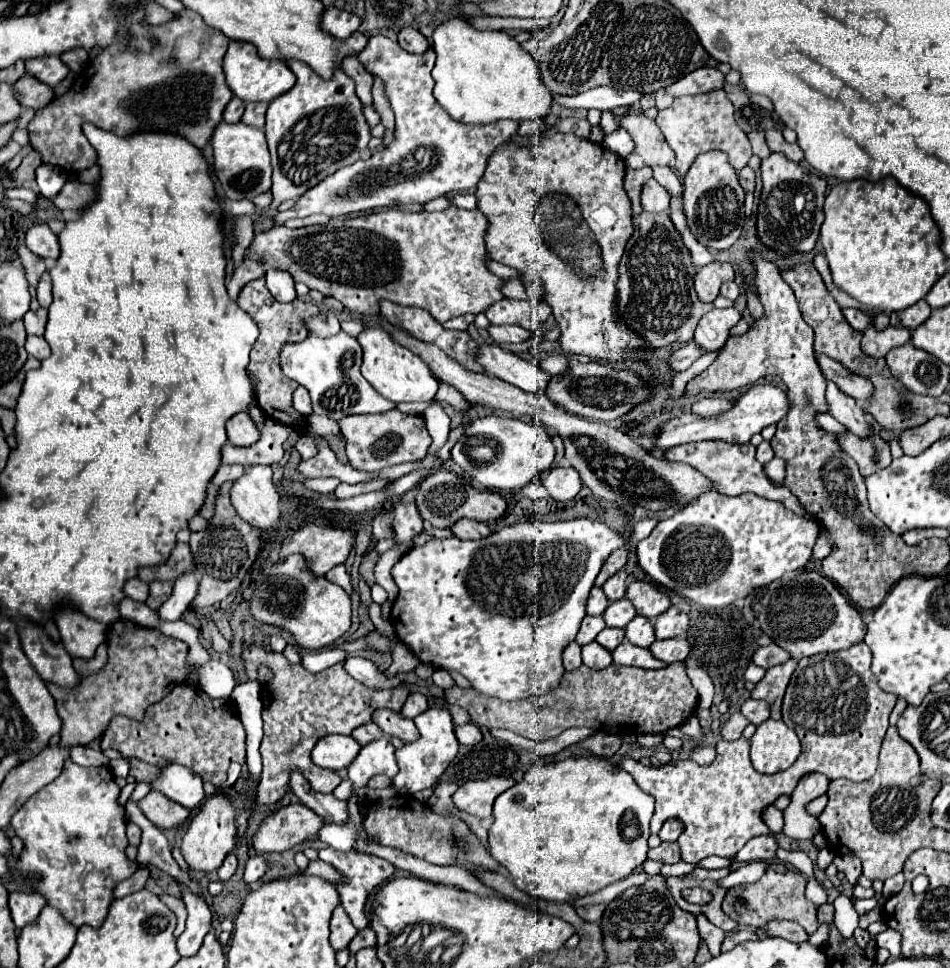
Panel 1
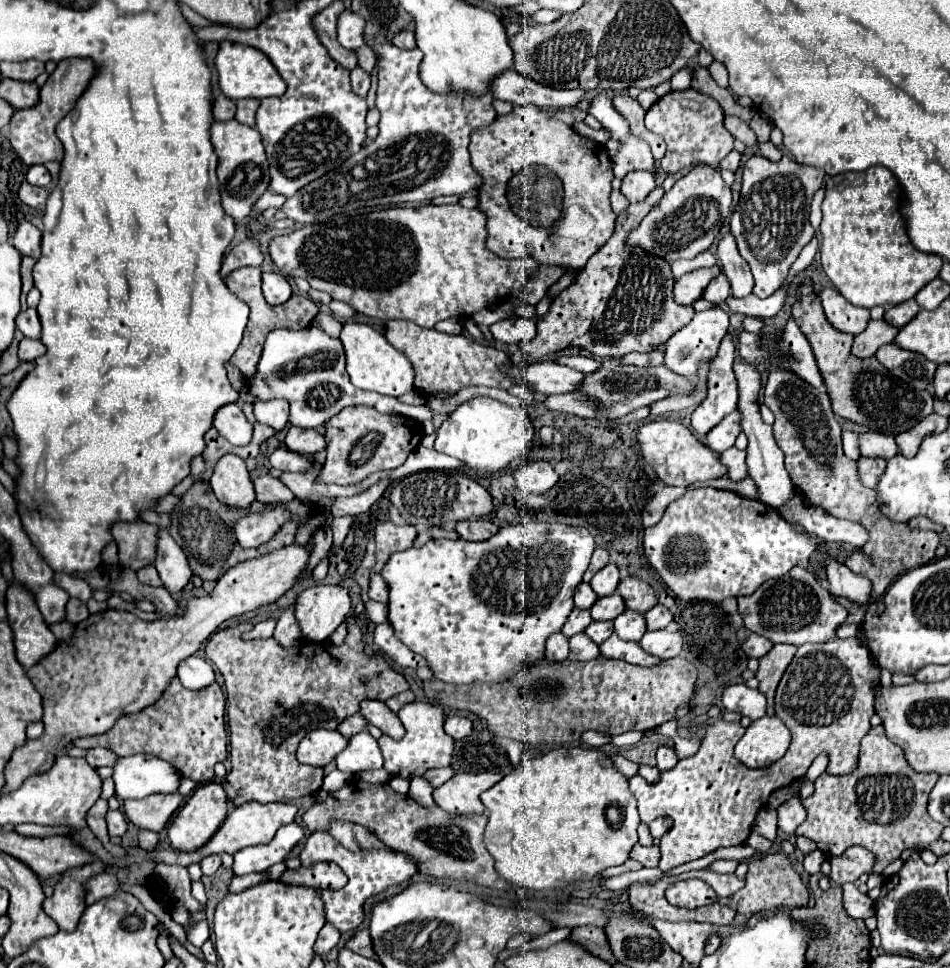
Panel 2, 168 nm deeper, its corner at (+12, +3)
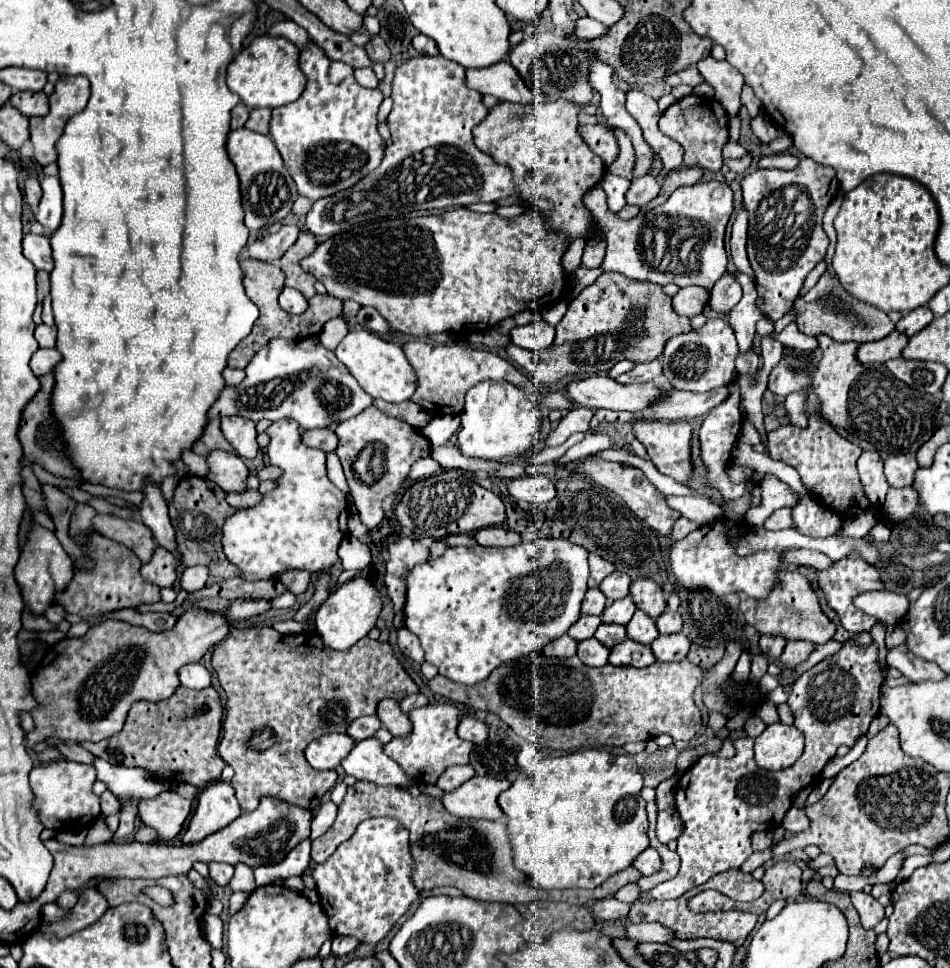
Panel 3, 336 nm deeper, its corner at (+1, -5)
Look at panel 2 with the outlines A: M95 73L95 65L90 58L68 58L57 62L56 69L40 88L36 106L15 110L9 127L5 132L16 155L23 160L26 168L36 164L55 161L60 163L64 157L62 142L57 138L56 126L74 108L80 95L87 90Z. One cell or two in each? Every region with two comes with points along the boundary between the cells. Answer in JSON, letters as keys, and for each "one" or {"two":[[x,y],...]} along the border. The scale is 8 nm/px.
{"A":"one"}

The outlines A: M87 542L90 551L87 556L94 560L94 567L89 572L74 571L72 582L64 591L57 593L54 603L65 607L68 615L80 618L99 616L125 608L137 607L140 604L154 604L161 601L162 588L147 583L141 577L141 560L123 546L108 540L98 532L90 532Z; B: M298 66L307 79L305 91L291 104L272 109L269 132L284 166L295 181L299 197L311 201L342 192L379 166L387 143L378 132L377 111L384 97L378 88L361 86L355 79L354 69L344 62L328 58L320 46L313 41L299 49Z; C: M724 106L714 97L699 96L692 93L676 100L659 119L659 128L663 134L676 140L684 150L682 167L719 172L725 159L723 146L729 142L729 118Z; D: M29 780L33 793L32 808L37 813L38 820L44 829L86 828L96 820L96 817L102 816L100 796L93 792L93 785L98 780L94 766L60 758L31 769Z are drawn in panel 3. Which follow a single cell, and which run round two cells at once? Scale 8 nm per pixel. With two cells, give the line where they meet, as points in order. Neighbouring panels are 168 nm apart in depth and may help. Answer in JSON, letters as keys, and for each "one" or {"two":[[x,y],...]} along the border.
{"A":"one","B":"one","C":"one","D":"one"}

